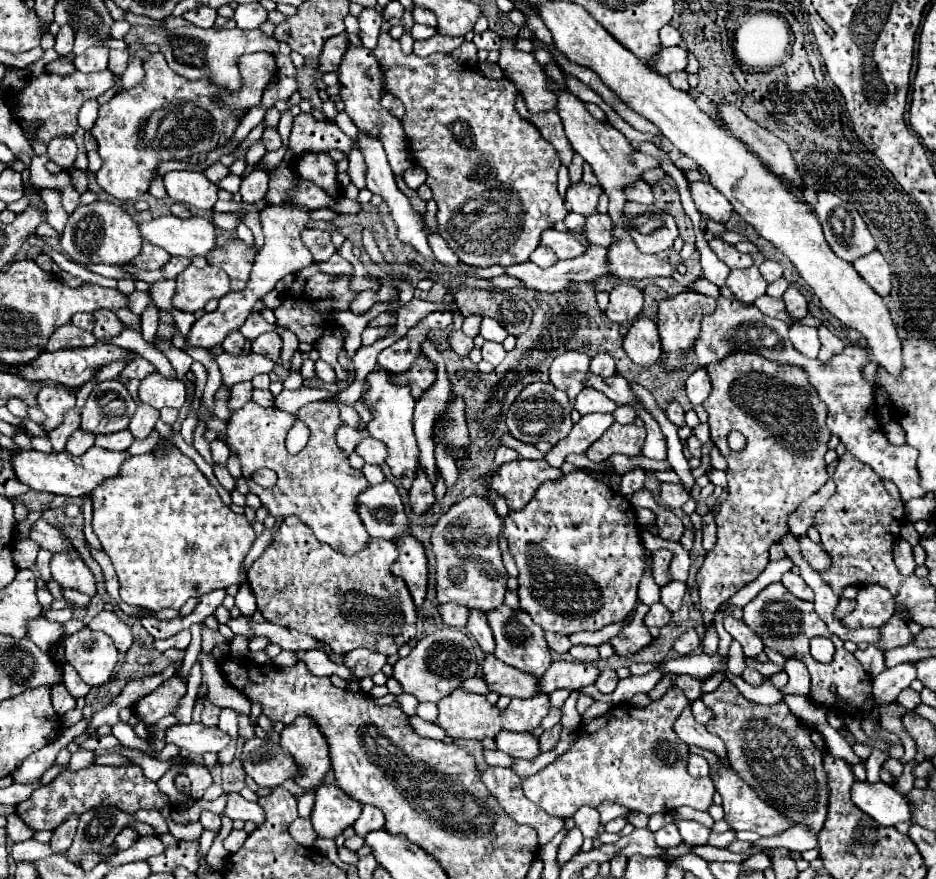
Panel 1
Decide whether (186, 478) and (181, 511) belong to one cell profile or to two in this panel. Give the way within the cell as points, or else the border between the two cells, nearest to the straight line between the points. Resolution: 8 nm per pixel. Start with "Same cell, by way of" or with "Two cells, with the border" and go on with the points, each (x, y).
Same cell, by way of (178, 507)

